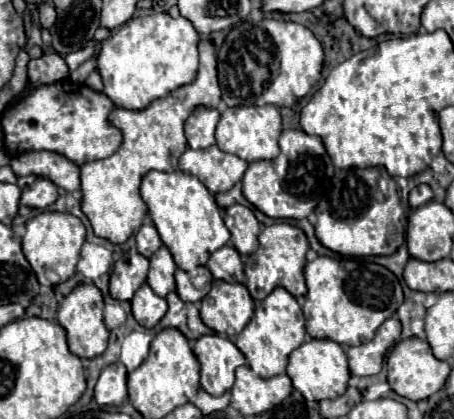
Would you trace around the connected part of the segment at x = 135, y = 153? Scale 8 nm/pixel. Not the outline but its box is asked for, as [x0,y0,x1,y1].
[81,40,221,244]

